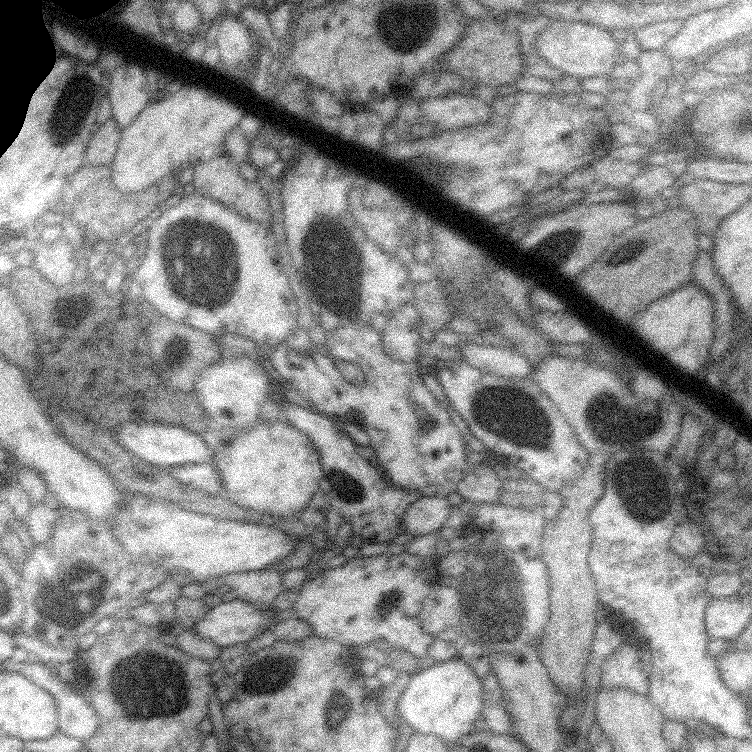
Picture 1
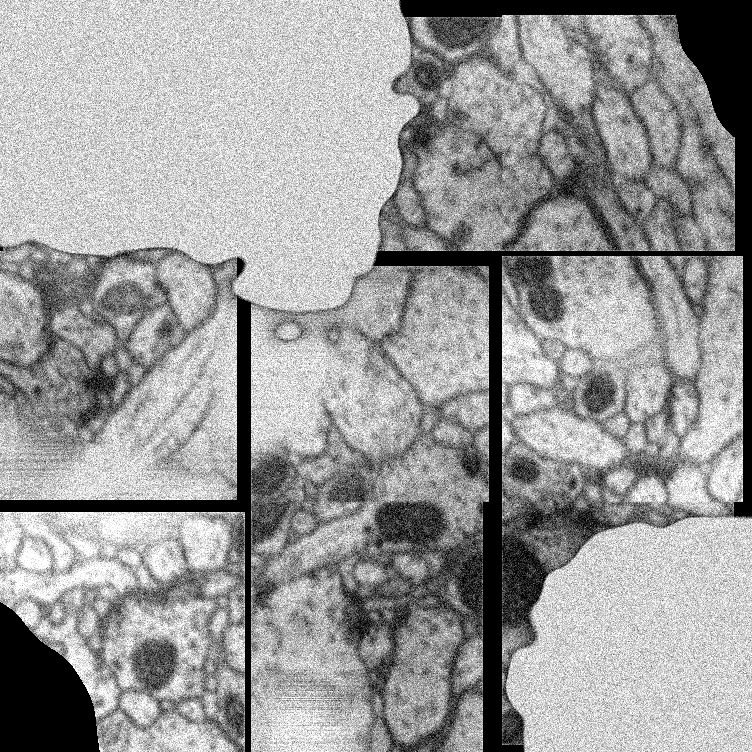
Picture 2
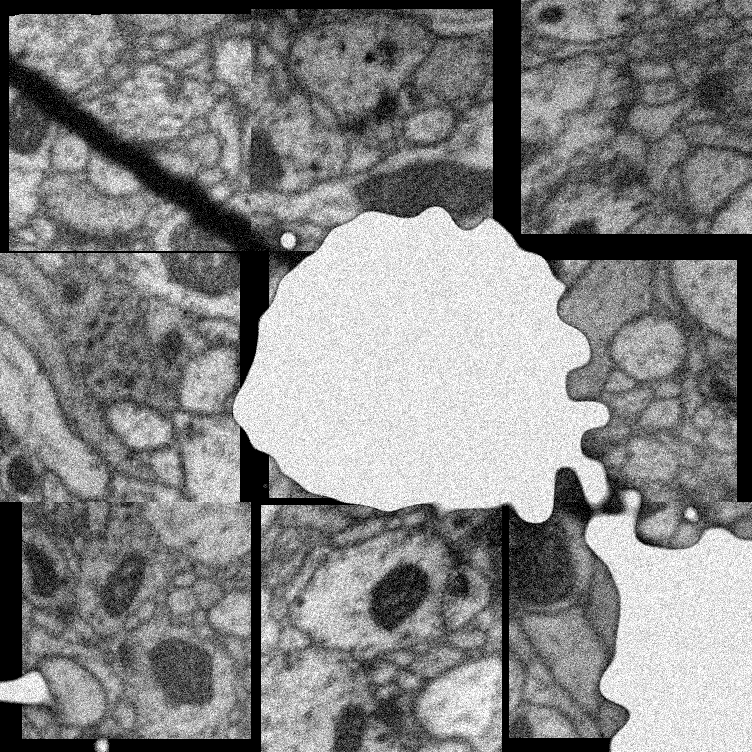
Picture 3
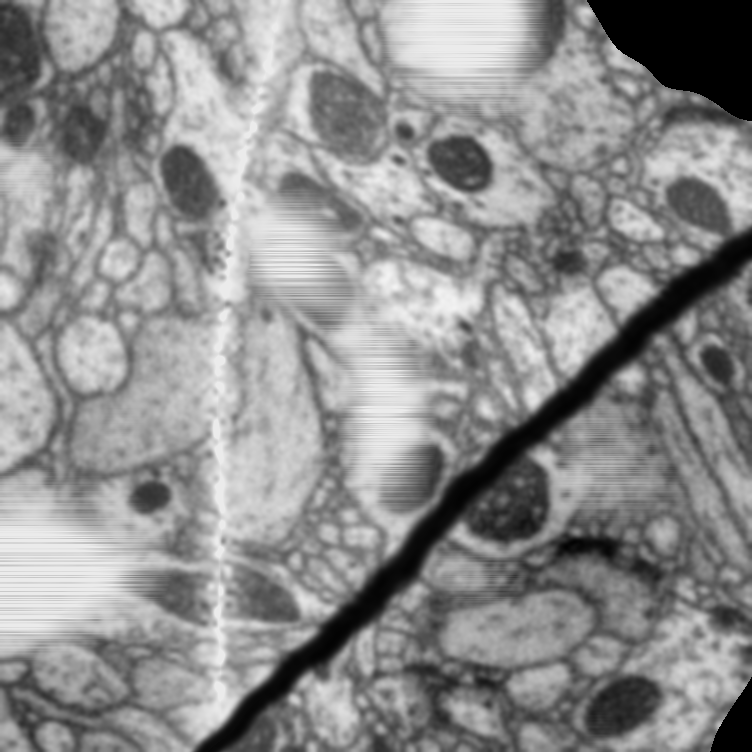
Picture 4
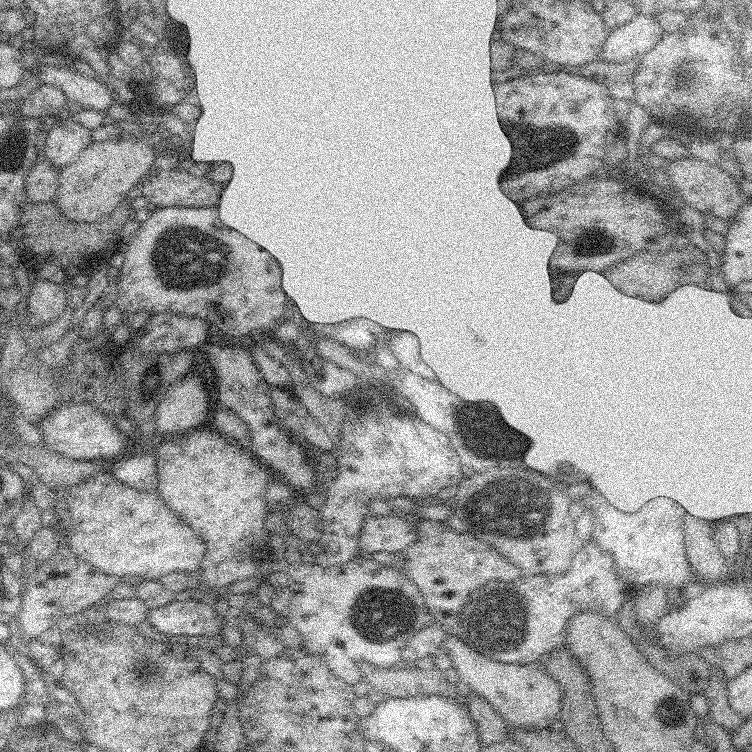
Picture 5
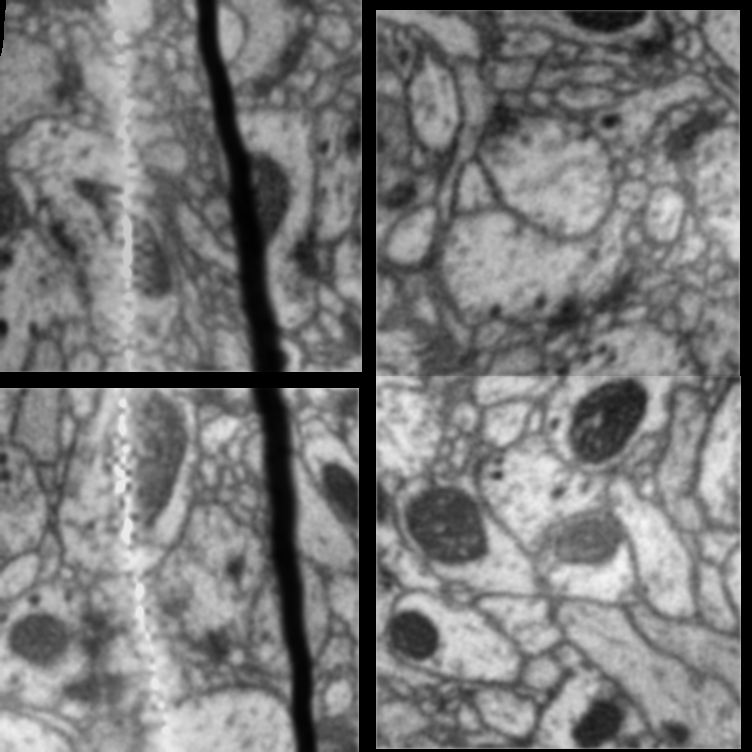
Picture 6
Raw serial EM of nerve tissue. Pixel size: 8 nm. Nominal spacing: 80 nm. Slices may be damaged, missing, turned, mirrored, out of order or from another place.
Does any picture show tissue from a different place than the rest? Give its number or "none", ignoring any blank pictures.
2

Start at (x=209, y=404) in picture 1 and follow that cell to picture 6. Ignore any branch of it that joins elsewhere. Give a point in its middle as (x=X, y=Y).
(x=412, y=241)

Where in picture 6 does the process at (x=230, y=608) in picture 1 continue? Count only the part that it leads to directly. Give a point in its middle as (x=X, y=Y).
(x=664, y=212)

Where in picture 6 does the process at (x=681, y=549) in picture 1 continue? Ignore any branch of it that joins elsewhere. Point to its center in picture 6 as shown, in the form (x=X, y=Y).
(x=509, y=712)

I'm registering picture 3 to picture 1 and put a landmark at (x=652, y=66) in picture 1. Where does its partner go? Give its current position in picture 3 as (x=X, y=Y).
(x=674, y=12)

